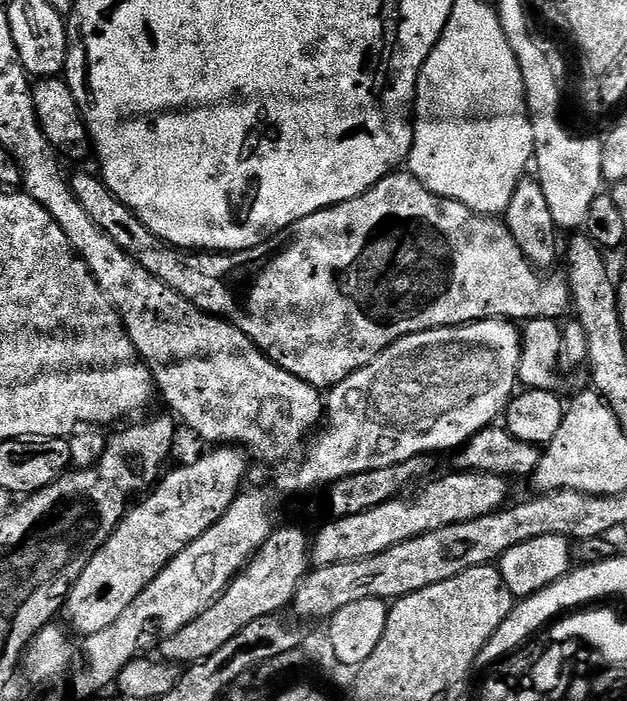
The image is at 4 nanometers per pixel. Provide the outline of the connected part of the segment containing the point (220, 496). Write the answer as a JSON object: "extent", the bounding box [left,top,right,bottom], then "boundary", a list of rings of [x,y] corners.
{"extent":[62,446,249,637],"boundary":[[[216,446],[208,450],[205,456],[198,457],[193,464],[184,464],[173,472],[165,471],[159,483],[139,501],[141,504],[137,508],[136,505],[129,507],[114,534],[105,542],[102,550],[90,558],[86,570],[82,570],[62,609],[62,616],[68,619],[67,627],[73,633],[80,632],[79,635],[85,637],[98,634],[98,630],[106,630],[106,626],[113,624],[118,614],[122,614],[122,610],[126,610],[126,606],[130,606],[130,602],[134,602],[134,598],[138,598],[138,594],[142,594],[142,590],[154,582],[156,575],[172,559],[182,554],[190,542],[202,538],[202,534],[206,534],[206,530],[210,530],[210,526],[214,526],[214,522],[218,522],[222,514],[230,510],[236,497],[241,495],[240,483],[248,472],[247,459],[249,457],[239,447]]]}

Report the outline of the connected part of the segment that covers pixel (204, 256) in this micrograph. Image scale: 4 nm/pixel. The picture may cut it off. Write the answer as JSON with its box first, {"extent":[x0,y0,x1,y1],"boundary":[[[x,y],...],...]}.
{"extent":[70,170,572,390],"boundary":[[[407,170],[390,173],[386,178],[379,180],[370,190],[366,190],[366,194],[362,194],[358,198],[350,198],[350,202],[342,202],[318,210],[314,214],[302,218],[297,224],[290,225],[284,232],[273,236],[266,243],[245,252],[210,253],[173,248],[171,244],[159,240],[126,205],[118,202],[118,198],[114,198],[114,194],[104,185],[104,181],[100,179],[99,175],[92,173],[91,176],[88,172],[80,172],[76,177],[74,175],[71,177],[70,183],[72,192],[78,198],[82,210],[86,210],[90,222],[94,222],[94,226],[98,226],[98,230],[110,234],[110,238],[114,238],[114,242],[118,242],[120,249],[130,258],[134,258],[134,262],[138,262],[138,266],[142,266],[142,270],[150,270],[150,274],[154,274],[154,278],[158,278],[163,284],[170,286],[170,290],[174,290],[182,298],[186,298],[194,306],[198,306],[198,310],[208,312],[211,316],[218,316],[221,320],[227,320],[238,330],[242,330],[242,334],[246,334],[246,338],[253,340],[256,347],[276,364],[279,364],[282,370],[302,378],[302,382],[321,390],[330,390],[335,384],[341,384],[346,378],[350,378],[350,374],[362,370],[362,366],[366,366],[374,358],[378,358],[378,354],[385,352],[394,342],[415,332],[425,332],[431,328],[456,328],[460,324],[472,324],[476,320],[527,322],[534,318],[550,318],[559,321],[560,315],[566,310],[569,311],[572,302],[572,291],[568,289],[567,279],[560,275],[548,276],[543,280],[540,277],[543,275],[532,267],[526,254],[522,254],[518,242],[514,242],[503,219],[480,216],[477,212],[472,212],[466,206],[462,206],[462,202],[435,196],[429,188],[422,186],[422,182],[418,182],[418,178]]]}

